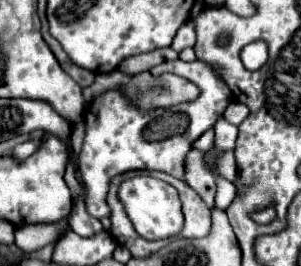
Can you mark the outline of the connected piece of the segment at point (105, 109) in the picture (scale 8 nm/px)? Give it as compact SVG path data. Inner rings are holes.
M202 60L164 62L152 68L152 72L174 72L178 76L184 76L200 88L200 96L194 102L170 106L166 110L154 110L150 114L142 114L132 108L132 104L124 100L124 96L120 96L118 92L106 92L92 102L86 112L86 138L78 158L78 170L84 184L82 200L86 204L86 210L94 218L110 216L106 192L110 178L116 174L128 170L162 170L182 180L184 156L188 154L190 144L210 126L214 126L214 122L224 114L226 106L230 104L232 92L226 80L222 80L222 76Z

